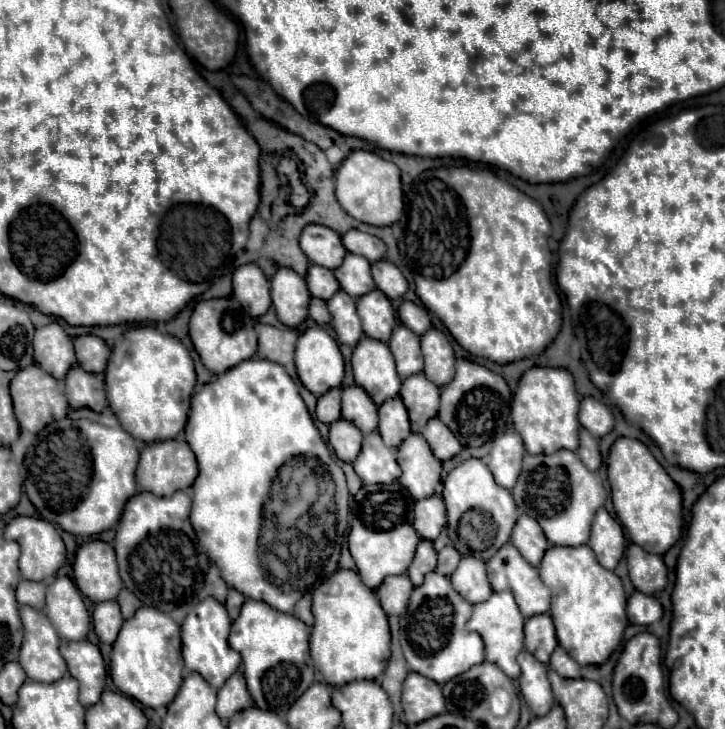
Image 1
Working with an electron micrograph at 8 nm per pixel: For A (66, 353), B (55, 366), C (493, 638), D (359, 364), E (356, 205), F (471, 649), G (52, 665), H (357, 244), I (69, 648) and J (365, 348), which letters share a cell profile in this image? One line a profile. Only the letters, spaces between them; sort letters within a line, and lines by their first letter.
A B
C
D J
E
F
G
H
I

